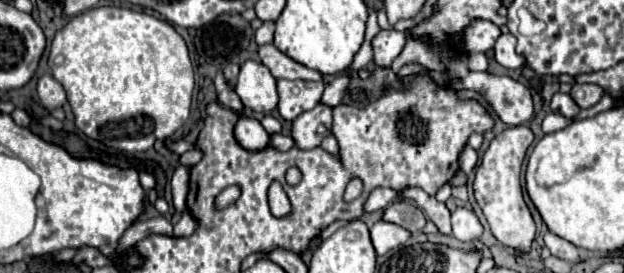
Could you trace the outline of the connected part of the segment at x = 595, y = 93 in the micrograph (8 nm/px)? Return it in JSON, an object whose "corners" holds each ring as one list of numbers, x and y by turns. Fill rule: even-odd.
{"corners":[[574,84,570,96,580,108,590,108,604,96,604,90,596,84]]}

